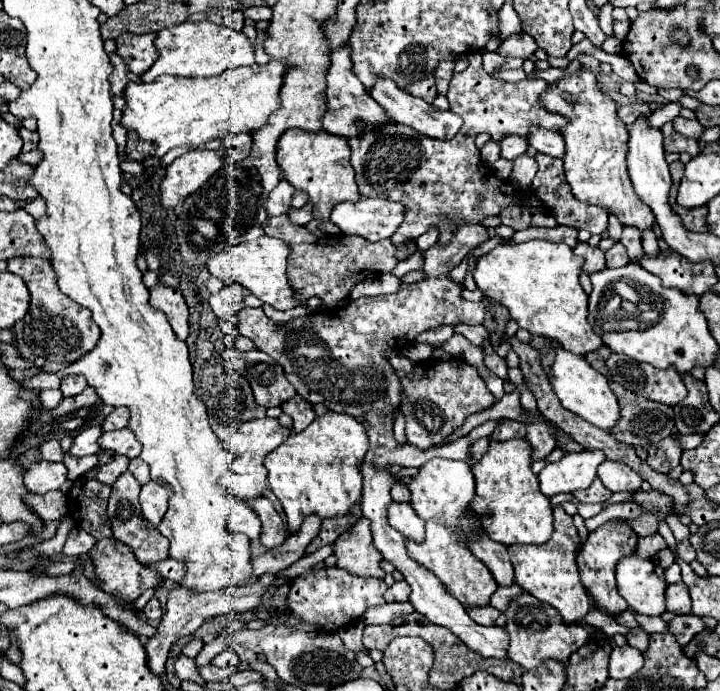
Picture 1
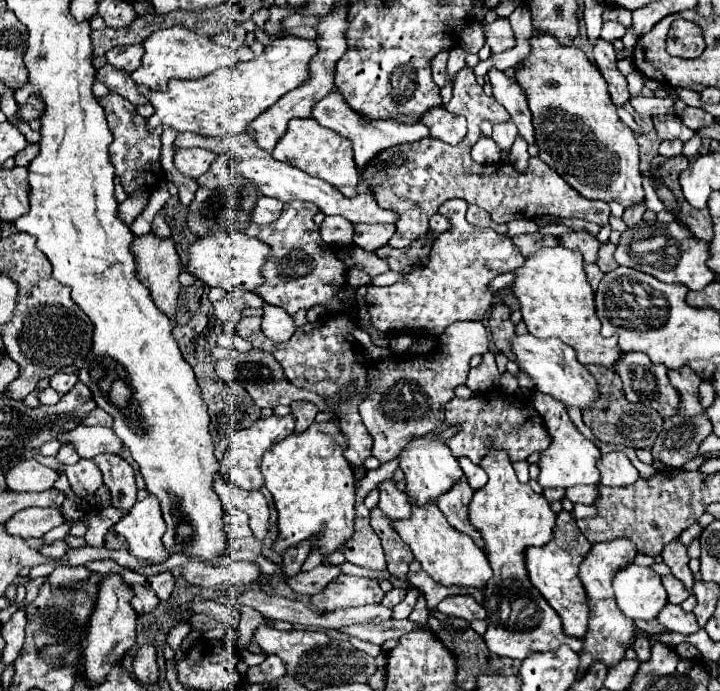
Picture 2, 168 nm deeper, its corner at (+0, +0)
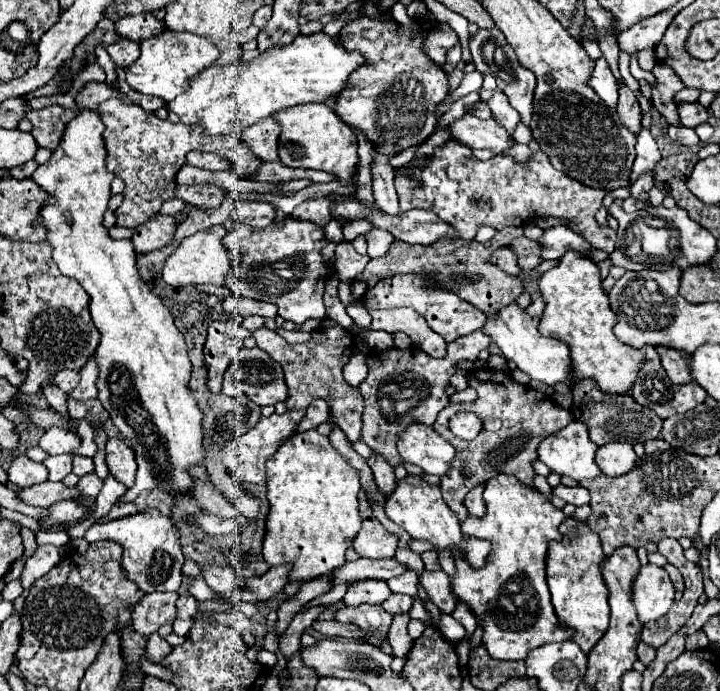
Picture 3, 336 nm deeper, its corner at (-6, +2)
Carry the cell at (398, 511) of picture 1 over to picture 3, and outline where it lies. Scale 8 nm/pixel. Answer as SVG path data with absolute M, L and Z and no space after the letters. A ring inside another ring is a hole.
M379 453L371 455L371 457L367 459L367 465L369 465L371 471L373 471L373 479L375 479L377 487L379 487L385 495L389 495L389 491L393 491L393 487L397 485L393 467L391 467Z

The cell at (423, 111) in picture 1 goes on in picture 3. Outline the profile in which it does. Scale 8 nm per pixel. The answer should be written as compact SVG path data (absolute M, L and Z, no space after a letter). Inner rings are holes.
M469 113L457 119L449 131L453 131L453 137L463 145L469 145L471 149L489 149L493 155L507 155L515 143L513 137L495 123L495 119L483 121Z

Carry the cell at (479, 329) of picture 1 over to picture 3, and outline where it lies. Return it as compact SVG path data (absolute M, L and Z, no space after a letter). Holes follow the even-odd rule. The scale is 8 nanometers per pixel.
M473 331L465 337L457 337L447 345L447 357L435 359L425 351L411 345L409 349L389 349L389 351L369 351L365 363L369 367L367 379L359 385L361 397L365 401L363 409L363 429L361 441L367 443L375 453L381 453L387 463L399 465L401 457L395 449L395 443L401 431L411 423L427 423L433 425L437 413L449 403L445 395L445 387L449 385L451 375L457 371L457 361L477 359L479 351L487 349L491 339L481 335L481 331Z

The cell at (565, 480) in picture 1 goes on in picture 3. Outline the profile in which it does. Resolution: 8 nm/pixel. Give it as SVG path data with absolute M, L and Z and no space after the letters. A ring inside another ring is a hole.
M571 421L565 429L543 439L539 445L539 461L553 473L573 477L575 481L593 479L601 473L595 463L595 451L597 445L589 439L587 427Z

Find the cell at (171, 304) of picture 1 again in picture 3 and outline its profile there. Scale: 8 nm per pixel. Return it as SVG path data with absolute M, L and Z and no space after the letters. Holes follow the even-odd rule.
M155 213L153 219L141 223L133 229L135 235L131 237L135 251L153 251L165 247L175 233L175 217Z

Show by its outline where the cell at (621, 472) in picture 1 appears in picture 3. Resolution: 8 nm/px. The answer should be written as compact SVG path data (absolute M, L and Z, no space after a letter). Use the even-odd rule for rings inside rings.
M625 441L601 445L595 455L595 463L599 465L599 469L605 475L613 475L613 477L625 475L625 471L631 471L635 459L637 459L637 455L635 455L633 447Z

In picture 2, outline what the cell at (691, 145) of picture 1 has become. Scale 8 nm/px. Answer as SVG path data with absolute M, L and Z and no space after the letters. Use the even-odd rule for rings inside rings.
M663 115L663 117L655 117L655 131L659 141L669 141L669 139L681 139L683 143L687 143L695 131L689 129L687 125L683 125L683 121L677 115Z

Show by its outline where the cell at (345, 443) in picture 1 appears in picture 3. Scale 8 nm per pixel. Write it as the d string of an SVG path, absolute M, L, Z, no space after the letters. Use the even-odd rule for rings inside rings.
M313 429L307 433L291 435L277 449L277 453L267 459L265 471L269 515L265 523L263 559L269 565L291 565L289 583L311 581L341 567L345 563L345 551L351 547L357 531L361 529L361 517L357 509L357 493L361 489L361 483L357 469L351 467L347 459L333 449L329 437L323 437Z

